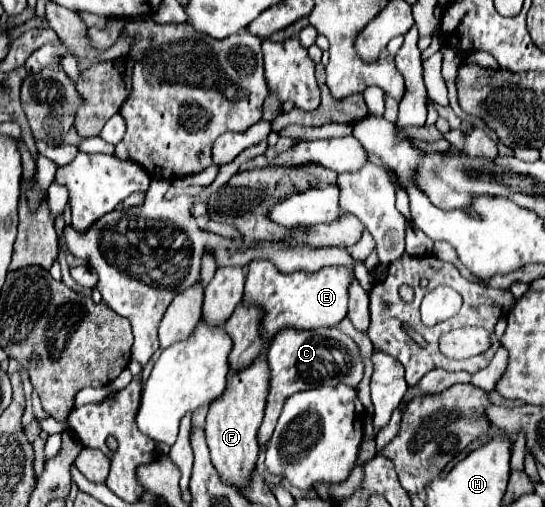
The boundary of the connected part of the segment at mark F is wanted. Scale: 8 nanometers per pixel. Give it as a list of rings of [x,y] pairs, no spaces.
[[[259,355],[245,369],[227,375],[227,389],[209,407],[205,433],[211,451],[211,461],[219,471],[221,479],[233,483],[235,487],[245,487],[251,479],[251,471],[255,467],[257,453],[259,453],[257,429],[263,419],[267,393],[269,393],[269,365],[267,365],[267,357]]]

